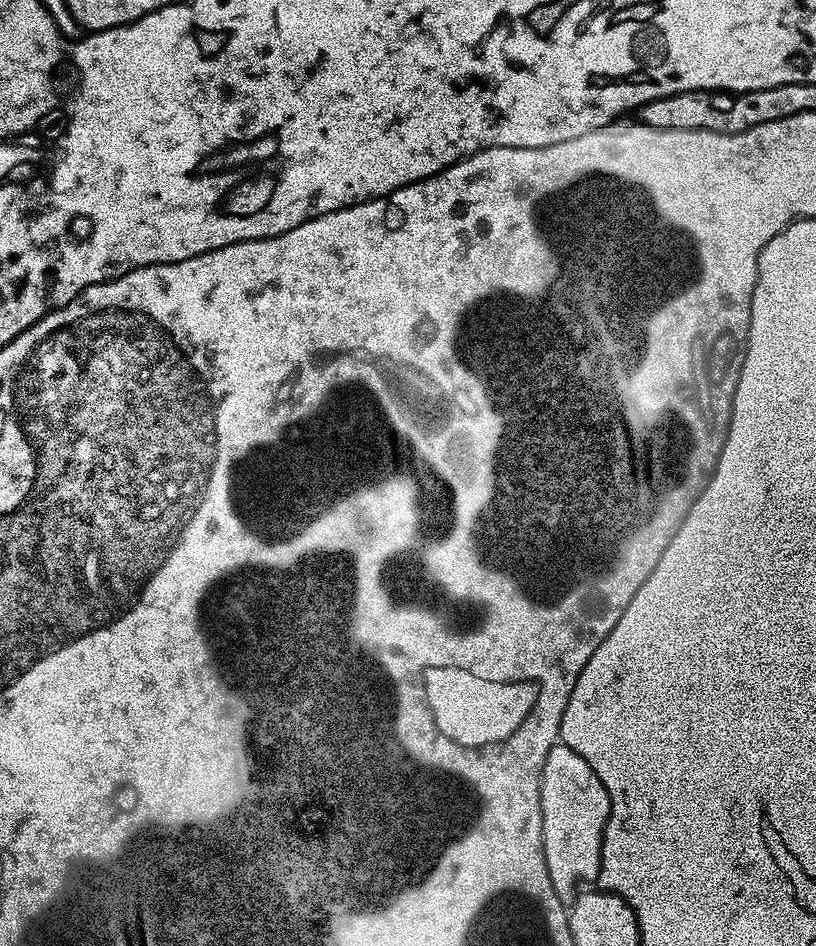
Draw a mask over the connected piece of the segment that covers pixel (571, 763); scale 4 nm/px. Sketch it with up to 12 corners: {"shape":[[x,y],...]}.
{"shape":[[557,742],[540,779],[540,842],[571,906],[600,874],[610,794]]}

